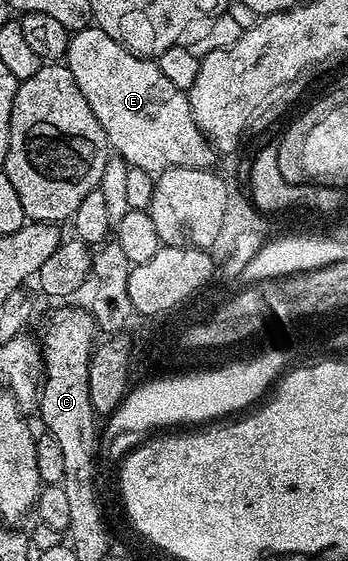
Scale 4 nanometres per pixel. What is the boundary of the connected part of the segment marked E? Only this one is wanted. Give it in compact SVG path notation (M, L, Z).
M94 25L74 32L67 46L65 65L77 81L77 89L89 101L94 116L105 129L108 146L126 160L128 166L156 175L170 168L212 168L217 151L206 135L199 130L193 117L190 96L179 91L163 73L156 60L134 55L104 30Z

